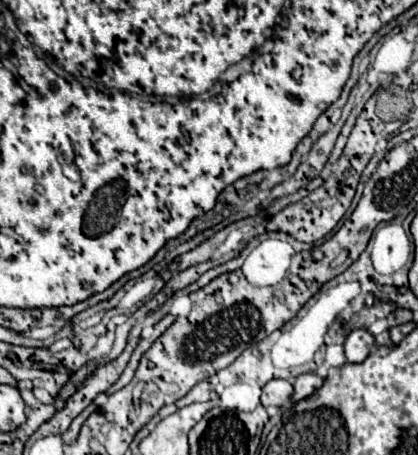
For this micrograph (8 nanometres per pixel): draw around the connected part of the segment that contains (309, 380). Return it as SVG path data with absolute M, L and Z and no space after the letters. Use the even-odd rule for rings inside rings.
M302 374L294 380L294 392L292 392L292 402L300 402L308 396L312 396L318 388L322 386L322 378L318 378L316 374Z

